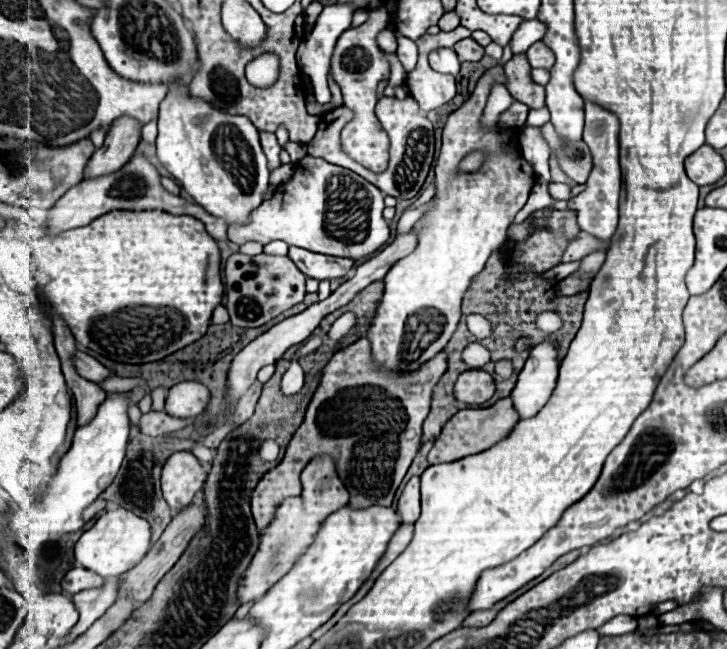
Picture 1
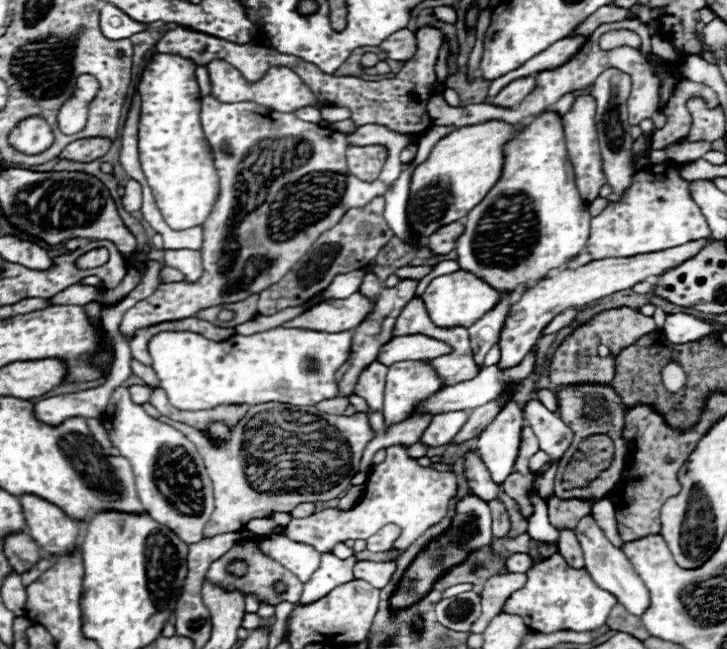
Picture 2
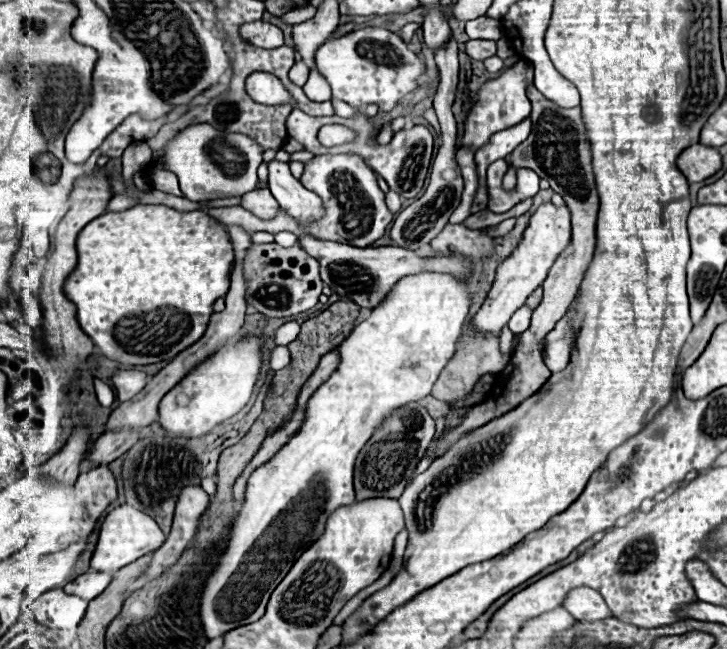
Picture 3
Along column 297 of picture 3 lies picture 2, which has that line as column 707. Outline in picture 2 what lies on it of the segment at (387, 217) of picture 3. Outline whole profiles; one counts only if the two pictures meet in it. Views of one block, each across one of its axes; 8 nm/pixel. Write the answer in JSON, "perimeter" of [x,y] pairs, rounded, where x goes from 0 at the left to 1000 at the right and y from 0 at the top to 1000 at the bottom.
{"perimeter":[[[911,250],[894,253],[875,265],[856,311],[836,314],[831,327],[814,336],[806,388],[814,391],[817,401],[864,398],[916,385],[975,362],[977,351],[970,333],[946,299],[946,280],[933,271],[927,250]]]}

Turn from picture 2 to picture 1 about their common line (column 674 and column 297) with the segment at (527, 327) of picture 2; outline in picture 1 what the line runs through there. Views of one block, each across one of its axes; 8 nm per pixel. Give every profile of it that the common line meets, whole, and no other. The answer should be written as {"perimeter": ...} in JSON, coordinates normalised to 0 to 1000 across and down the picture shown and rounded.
{"perimeter":[[[399,379],[396,388],[399,401],[426,428],[435,431],[459,431],[459,428],[473,428],[484,413],[487,404],[484,398],[465,398],[465,394],[448,394],[448,391],[435,391],[426,385],[415,385],[407,379]]]}

